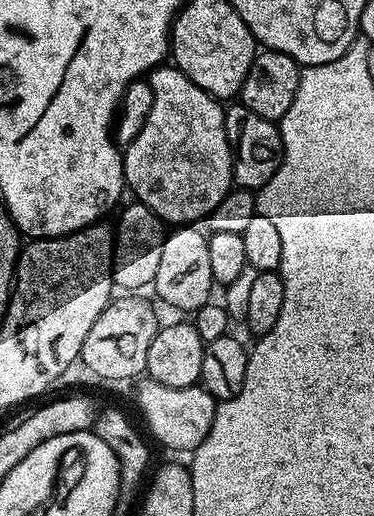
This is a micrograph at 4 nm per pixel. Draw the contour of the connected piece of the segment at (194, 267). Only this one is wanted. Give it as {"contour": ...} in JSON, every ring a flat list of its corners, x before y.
{"contour":[[195,225,176,226,166,232,161,245,161,262,157,268,153,291,159,294,160,304,168,303,175,311,194,313,213,299,211,287,216,286,216,281,209,262,207,235,197,228]]}

